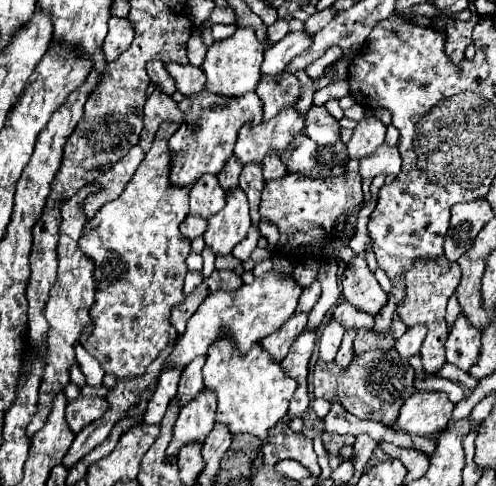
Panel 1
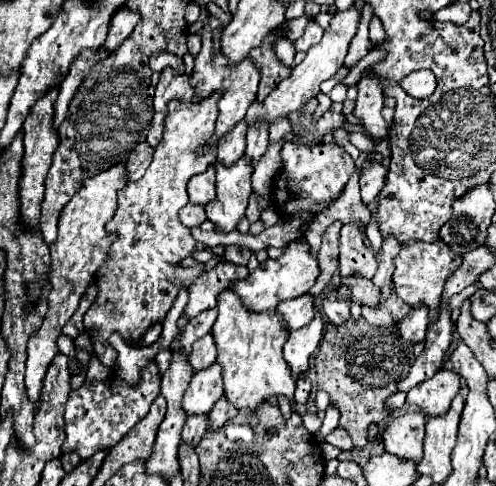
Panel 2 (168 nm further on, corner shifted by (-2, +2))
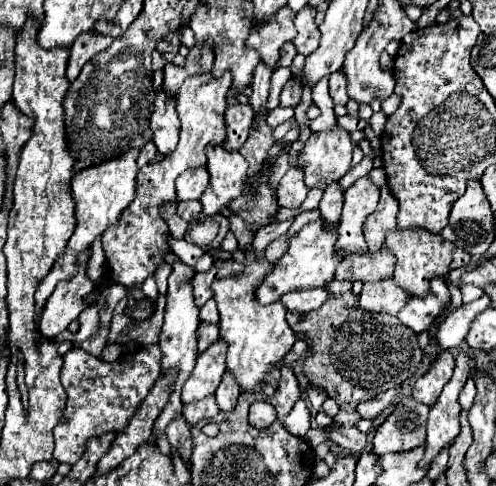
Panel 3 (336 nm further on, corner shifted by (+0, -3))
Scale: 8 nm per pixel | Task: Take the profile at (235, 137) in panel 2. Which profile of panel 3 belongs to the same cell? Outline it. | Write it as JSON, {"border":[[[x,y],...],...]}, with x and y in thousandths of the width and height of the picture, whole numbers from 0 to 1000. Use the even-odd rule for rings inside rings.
{"border":[[[466,214],[458,222],[458,230],[454,230],[458,288],[450,292],[450,300],[462,313],[486,309],[486,300],[494,296],[494,288],[502,280],[506,251],[510,251],[510,226],[502,214]]]}

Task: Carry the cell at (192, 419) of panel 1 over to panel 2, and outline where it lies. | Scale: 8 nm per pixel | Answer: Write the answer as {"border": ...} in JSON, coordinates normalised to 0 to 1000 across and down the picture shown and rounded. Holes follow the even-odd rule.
{"border":[[[433,743],[417,759],[389,767],[385,792],[369,813],[369,842],[377,854],[421,850],[442,817],[450,817],[450,780],[442,743]]]}

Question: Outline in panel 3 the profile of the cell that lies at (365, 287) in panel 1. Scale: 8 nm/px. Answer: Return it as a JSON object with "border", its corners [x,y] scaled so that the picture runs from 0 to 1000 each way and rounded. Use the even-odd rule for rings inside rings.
{"border":[[[744,362],[724,366],[704,391],[696,391],[692,444],[679,469],[675,523],[708,527],[736,523],[740,498],[732,486],[732,461],[744,440],[756,436],[764,420],[764,387],[744,370]]]}

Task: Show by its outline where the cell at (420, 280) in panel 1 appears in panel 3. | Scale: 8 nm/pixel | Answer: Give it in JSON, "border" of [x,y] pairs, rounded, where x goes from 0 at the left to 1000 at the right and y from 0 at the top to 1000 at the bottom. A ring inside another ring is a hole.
{"border":[[[796,473],[796,477],[784,477],[780,490],[776,490],[776,510],[788,514],[792,527],[800,531],[800,539],[796,539],[796,568],[792,568],[796,584],[804,593],[813,593],[825,609],[845,609],[845,613],[865,605],[865,580],[869,580],[869,572],[893,572],[913,551],[909,543],[925,547],[925,543],[950,539],[950,527],[938,523],[929,510],[913,506],[913,498],[897,498],[885,481],[865,481],[861,473]]]}

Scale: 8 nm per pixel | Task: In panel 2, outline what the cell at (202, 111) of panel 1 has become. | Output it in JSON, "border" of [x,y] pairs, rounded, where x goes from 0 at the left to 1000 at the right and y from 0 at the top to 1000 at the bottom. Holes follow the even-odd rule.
{"border":[[[417,35],[409,43],[409,60],[405,60],[405,105],[393,113],[393,142],[389,142],[389,158],[385,158],[385,175],[393,183],[393,195],[397,200],[413,200],[421,191],[433,191],[433,187],[450,187],[450,200],[442,204],[442,241],[438,241],[438,265],[433,265],[433,278],[425,282],[421,298],[425,294],[438,294],[454,274],[462,274],[474,253],[482,253],[494,233],[498,233],[498,220],[514,208],[514,195],[518,195],[518,175],[524,169],[524,148],[518,142],[518,134],[510,130],[506,117],[498,117],[498,126],[486,126],[482,134],[458,134],[458,117],[446,113],[446,105],[433,105],[429,101],[429,64],[433,60],[446,60],[446,43],[438,43],[433,35]]]}

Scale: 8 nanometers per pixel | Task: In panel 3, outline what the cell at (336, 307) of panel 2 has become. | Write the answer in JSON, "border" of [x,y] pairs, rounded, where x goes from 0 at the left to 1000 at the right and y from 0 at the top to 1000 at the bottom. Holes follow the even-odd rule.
{"border":[[[667,576],[655,597],[663,601],[663,609],[688,609],[692,601],[704,601],[708,597],[708,580],[679,580],[679,576]]]}

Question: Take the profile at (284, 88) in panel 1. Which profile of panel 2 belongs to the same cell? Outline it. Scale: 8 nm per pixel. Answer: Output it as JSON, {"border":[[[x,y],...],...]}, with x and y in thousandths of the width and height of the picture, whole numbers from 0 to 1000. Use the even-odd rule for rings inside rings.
{"border":[[[575,47],[563,51],[558,60],[550,60],[542,72],[538,72],[538,84],[530,84],[530,93],[522,93],[522,101],[514,101],[514,109],[506,109],[506,117],[514,121],[522,146],[526,146],[526,171],[520,177],[518,208],[534,204],[563,167],[571,167],[583,150],[587,150],[587,138],[571,134],[558,113],[554,113],[554,101],[550,101],[550,88],[567,76],[579,72],[579,56]]]}

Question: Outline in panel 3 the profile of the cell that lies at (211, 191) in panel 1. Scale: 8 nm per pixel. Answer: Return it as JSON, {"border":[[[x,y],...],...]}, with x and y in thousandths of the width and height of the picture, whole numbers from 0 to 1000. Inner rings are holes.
{"border":[[[417,346],[377,350],[357,366],[357,407],[361,412],[401,412],[421,379]]]}

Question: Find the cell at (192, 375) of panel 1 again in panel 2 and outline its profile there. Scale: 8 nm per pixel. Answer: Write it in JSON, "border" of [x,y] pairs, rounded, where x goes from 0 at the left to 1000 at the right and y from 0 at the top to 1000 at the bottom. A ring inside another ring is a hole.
{"border":[[[417,685],[413,693],[405,693],[389,706],[389,722],[385,722],[381,739],[385,739],[385,751],[389,751],[393,763],[405,763],[405,759],[421,755],[438,739],[433,698],[425,693],[425,685]]]}

